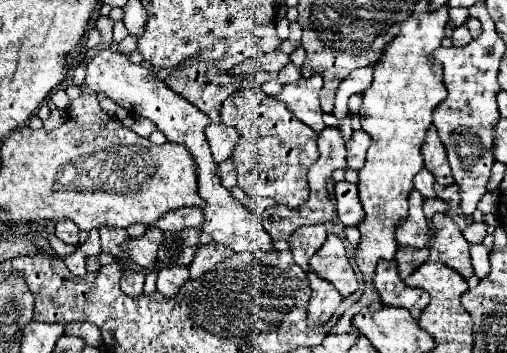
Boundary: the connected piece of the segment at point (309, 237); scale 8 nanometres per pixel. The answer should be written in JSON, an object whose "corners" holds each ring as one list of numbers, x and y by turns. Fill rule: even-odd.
{"corners":[[324,224,300,226,300,230,296,230,292,234,292,238,288,238,294,262,302,270,308,270,308,258,324,244,324,240,326,240,326,228,324,228]]}

